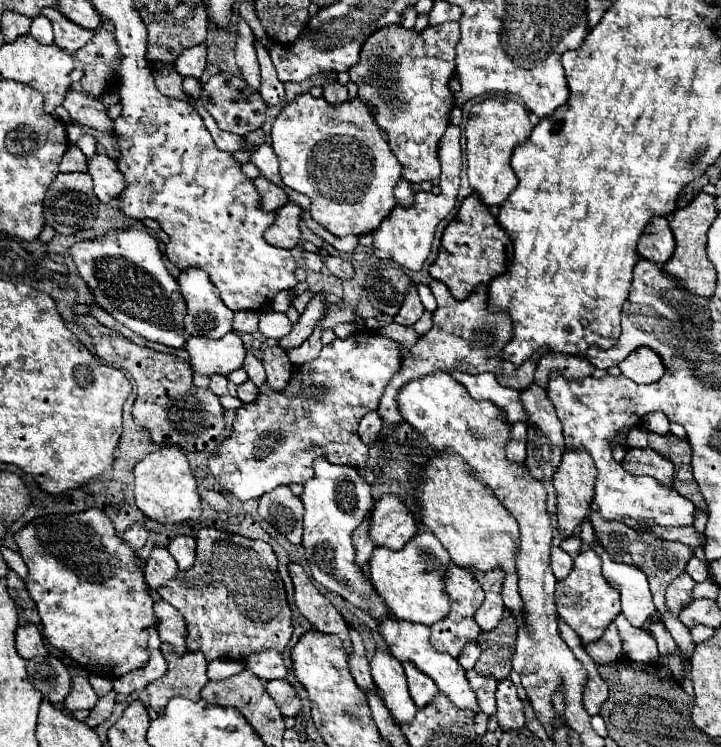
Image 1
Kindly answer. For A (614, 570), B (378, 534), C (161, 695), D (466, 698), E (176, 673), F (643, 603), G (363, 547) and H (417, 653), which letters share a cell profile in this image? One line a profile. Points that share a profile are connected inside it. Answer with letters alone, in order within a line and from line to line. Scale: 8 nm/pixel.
A F
B
C E
D H
G

